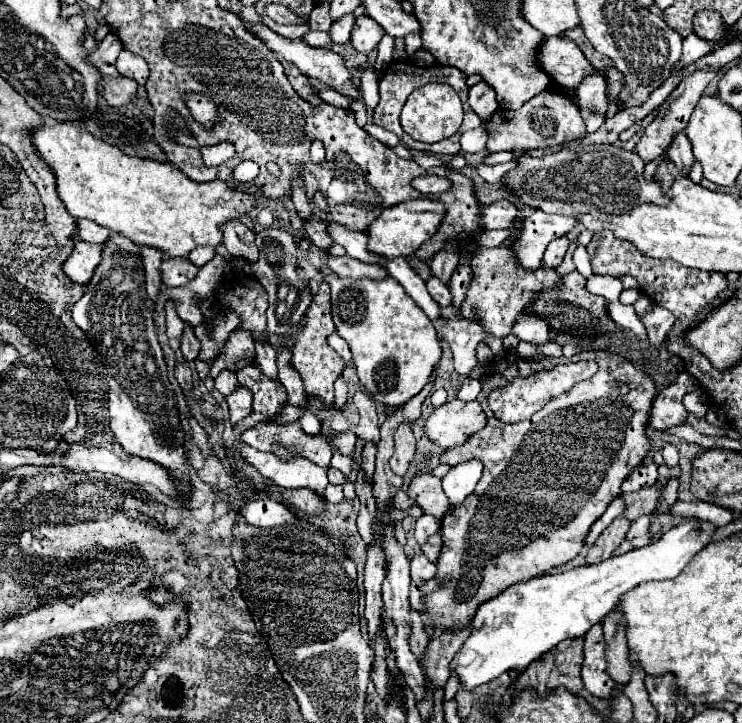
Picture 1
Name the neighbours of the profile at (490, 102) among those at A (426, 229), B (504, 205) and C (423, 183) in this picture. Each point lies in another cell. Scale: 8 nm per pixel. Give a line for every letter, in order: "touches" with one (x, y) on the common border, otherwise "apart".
A: apart
B: apart
C: apart

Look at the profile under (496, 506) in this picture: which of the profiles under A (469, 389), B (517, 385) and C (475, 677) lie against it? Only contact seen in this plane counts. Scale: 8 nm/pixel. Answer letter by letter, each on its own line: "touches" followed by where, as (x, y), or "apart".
A: touches (481, 389)
B: touches (543, 405)
C: touches (503, 590)

